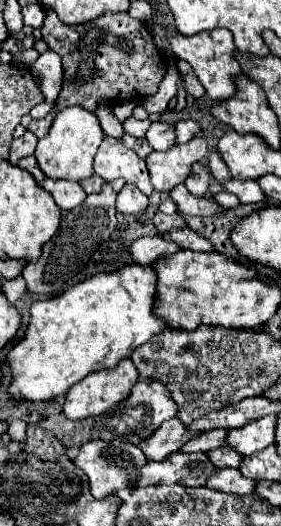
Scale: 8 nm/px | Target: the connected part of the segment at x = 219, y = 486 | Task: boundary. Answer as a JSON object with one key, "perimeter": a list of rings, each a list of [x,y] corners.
{"perimeter":[[[233,468],[215,470],[215,474],[211,474],[211,478],[207,478],[205,486],[211,490],[239,494],[239,496],[251,494],[255,490],[255,482],[251,478],[243,478],[243,474],[239,474],[239,470],[233,470]]]}

